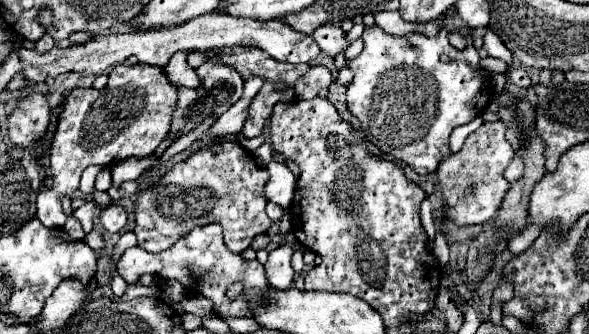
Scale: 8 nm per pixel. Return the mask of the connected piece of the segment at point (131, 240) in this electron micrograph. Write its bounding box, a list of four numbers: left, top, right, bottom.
[111,232,137,260]

